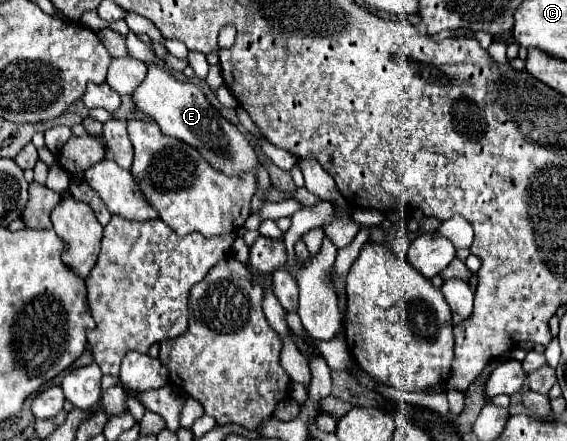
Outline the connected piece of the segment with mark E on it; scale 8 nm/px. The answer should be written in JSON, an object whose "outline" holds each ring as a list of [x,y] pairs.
{"outline":[[[132,31],[126,35],[126,49],[130,57],[146,63],[148,67],[144,81],[132,93],[132,99],[140,111],[150,115],[166,135],[178,137],[194,145],[204,155],[204,159],[212,163],[212,167],[224,171],[226,175],[238,175],[242,171],[256,171],[256,153],[246,141],[246,137],[236,129],[236,125],[224,119],[220,111],[216,111],[208,103],[206,95],[202,93],[198,85],[178,81],[168,69],[158,67],[152,47],[142,43]]]}

